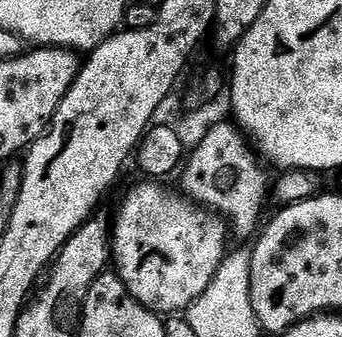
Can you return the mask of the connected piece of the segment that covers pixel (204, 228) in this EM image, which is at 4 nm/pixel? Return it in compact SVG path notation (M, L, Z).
M143 182L126 193L117 211L117 220L112 220L111 267L135 301L157 314L175 315L188 310L209 287L220 263L226 257L225 245L229 231L220 216L209 214L192 200L180 194L167 193L156 182Z

